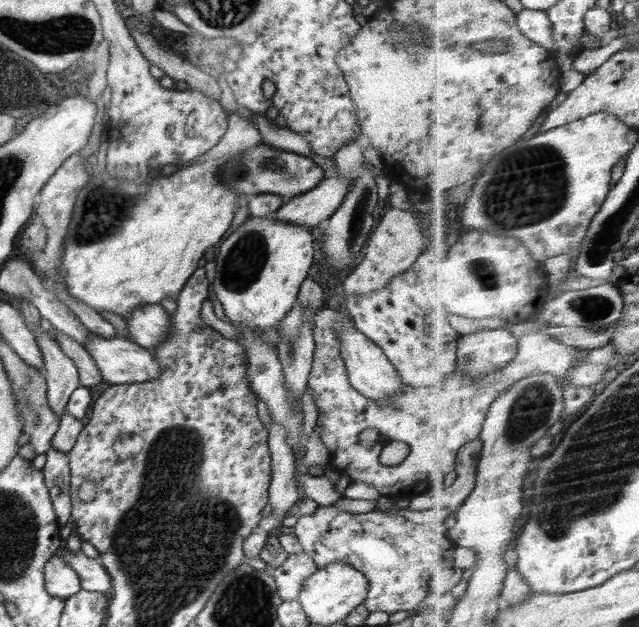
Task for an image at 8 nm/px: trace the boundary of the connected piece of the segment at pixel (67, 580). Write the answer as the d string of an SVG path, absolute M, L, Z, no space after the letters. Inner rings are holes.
M56 553L46 562L44 568L45 589L53 597L66 599L81 591L80 576Z

